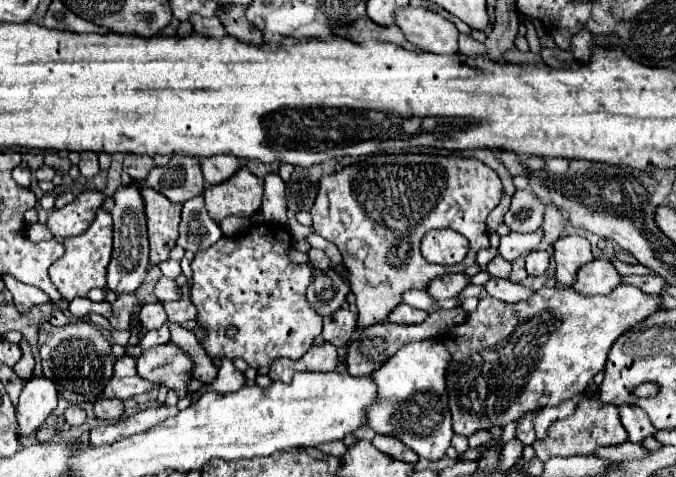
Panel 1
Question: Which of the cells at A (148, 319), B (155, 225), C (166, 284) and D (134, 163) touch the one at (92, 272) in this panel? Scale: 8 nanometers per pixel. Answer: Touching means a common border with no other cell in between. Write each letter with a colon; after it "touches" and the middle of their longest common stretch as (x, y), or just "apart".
A: apart
B: apart
C: apart
D: apart

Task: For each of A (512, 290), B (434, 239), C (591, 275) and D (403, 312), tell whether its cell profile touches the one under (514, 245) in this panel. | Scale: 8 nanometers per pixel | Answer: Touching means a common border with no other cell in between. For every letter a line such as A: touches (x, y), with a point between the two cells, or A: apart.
A: apart
B: apart
C: apart
D: apart

